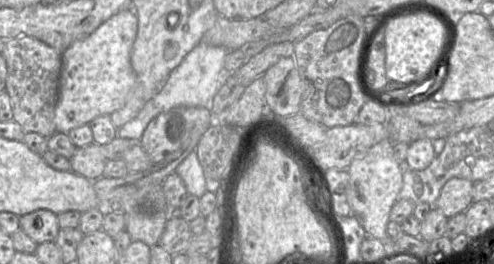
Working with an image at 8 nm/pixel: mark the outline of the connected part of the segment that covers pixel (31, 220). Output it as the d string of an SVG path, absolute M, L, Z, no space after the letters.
M39 209L20 216L20 229L35 243L55 242L60 230L57 215L47 209Z

